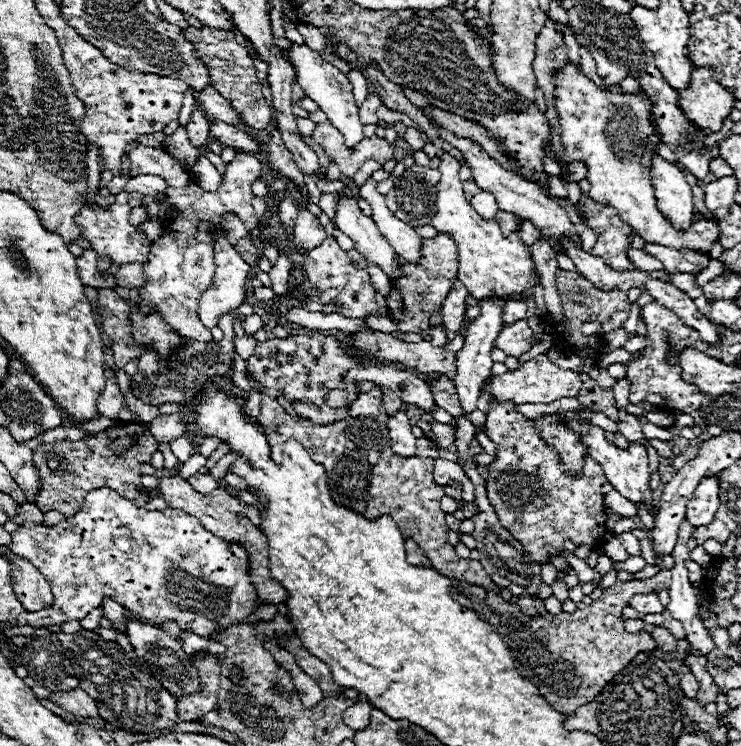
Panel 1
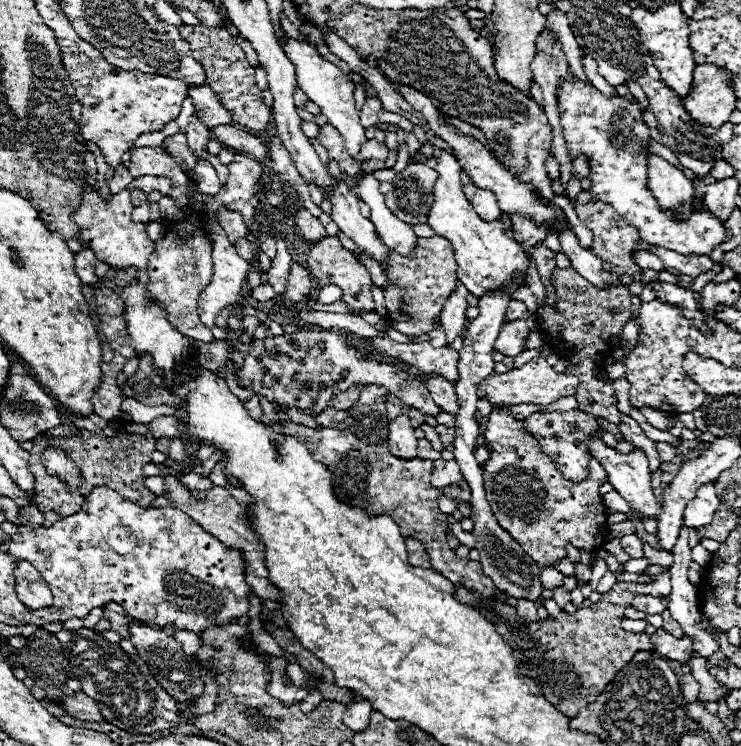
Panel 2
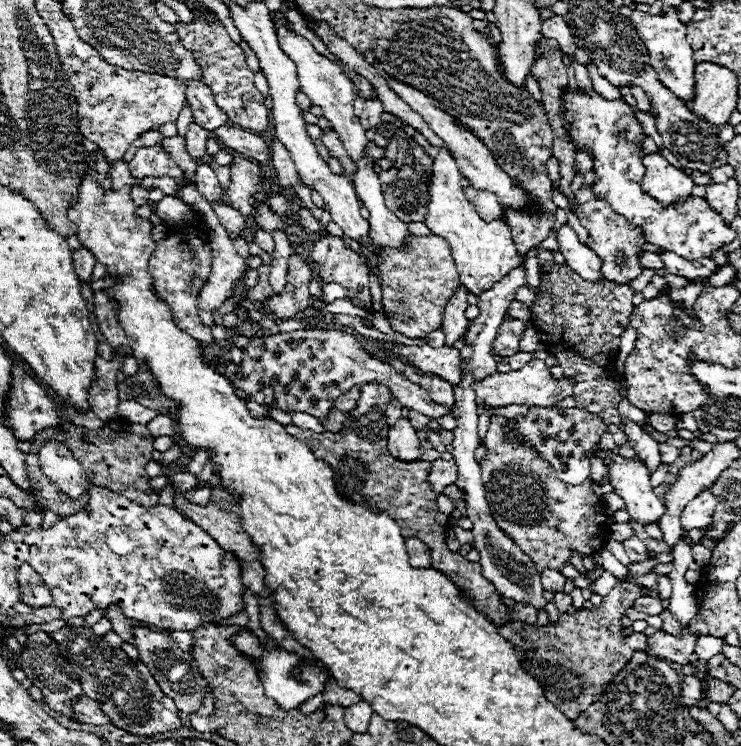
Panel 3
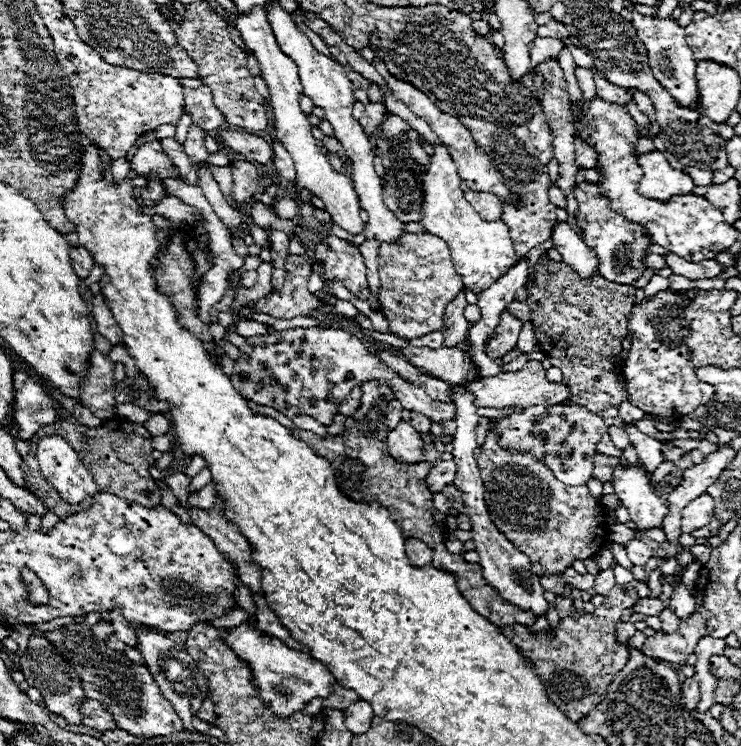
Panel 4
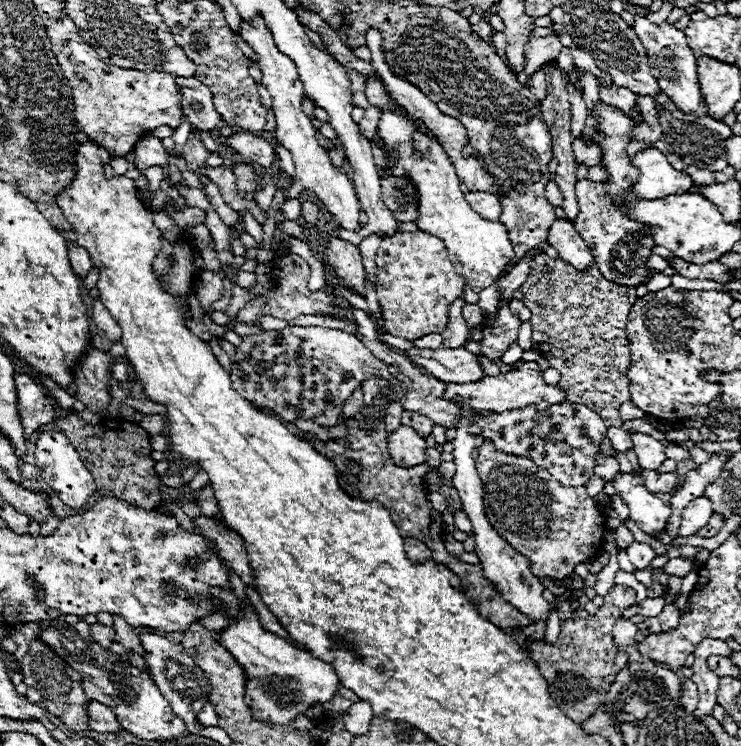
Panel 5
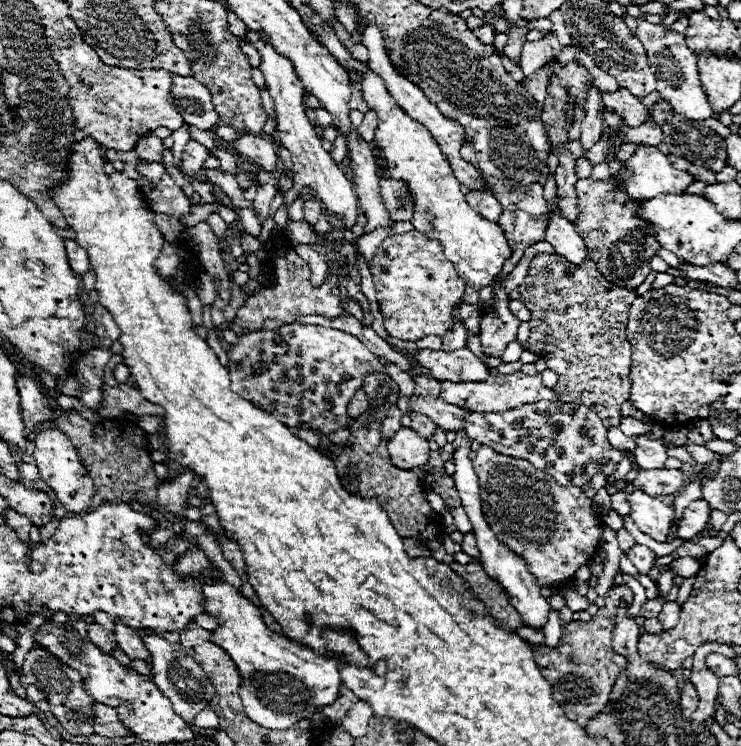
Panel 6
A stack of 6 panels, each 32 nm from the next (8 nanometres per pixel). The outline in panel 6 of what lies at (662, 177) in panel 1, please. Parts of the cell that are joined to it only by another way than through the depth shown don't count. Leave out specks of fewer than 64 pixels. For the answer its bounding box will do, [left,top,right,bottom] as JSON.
[620,146,694,200]

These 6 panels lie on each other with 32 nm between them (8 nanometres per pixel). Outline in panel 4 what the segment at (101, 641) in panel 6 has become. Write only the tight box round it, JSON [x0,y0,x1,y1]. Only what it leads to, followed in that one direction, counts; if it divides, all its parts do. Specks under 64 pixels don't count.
[92,622,114,642]

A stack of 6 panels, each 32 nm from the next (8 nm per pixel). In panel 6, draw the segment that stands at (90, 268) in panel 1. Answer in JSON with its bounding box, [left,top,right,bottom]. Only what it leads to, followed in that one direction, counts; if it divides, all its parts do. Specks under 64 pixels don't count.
[66,238,90,274]

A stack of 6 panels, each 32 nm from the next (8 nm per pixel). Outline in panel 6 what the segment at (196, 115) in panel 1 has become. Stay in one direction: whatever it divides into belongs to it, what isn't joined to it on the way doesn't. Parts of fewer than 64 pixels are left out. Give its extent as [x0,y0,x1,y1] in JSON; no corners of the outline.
[180,140,210,176]

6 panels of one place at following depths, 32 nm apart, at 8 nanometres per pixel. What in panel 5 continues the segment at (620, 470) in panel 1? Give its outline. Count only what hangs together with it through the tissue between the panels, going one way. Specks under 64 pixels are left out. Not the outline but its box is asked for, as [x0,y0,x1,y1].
[616,474,672,534]

